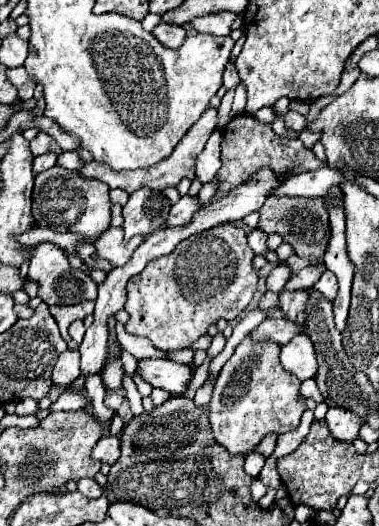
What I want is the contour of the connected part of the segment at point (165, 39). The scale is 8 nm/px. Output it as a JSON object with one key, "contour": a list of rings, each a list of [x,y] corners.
{"contour":[[[158,24],[152,34],[156,36],[156,40],[162,44],[162,46],[168,46],[168,48],[180,48],[184,38],[186,38],[186,30],[182,26],[174,26],[174,24]]]}

